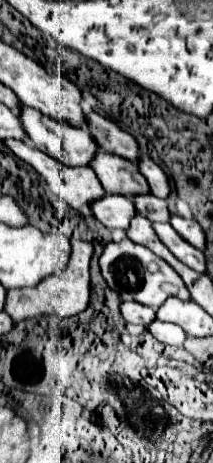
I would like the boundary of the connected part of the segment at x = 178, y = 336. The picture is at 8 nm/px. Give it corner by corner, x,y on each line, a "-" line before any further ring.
159,319
151,321
151,325
149,325
147,329
149,329
149,333
151,333
157,341
167,343
167,345
183,345
183,341
185,341
185,337
187,337
181,327
173,325
173,323
163,323
163,321
159,321

